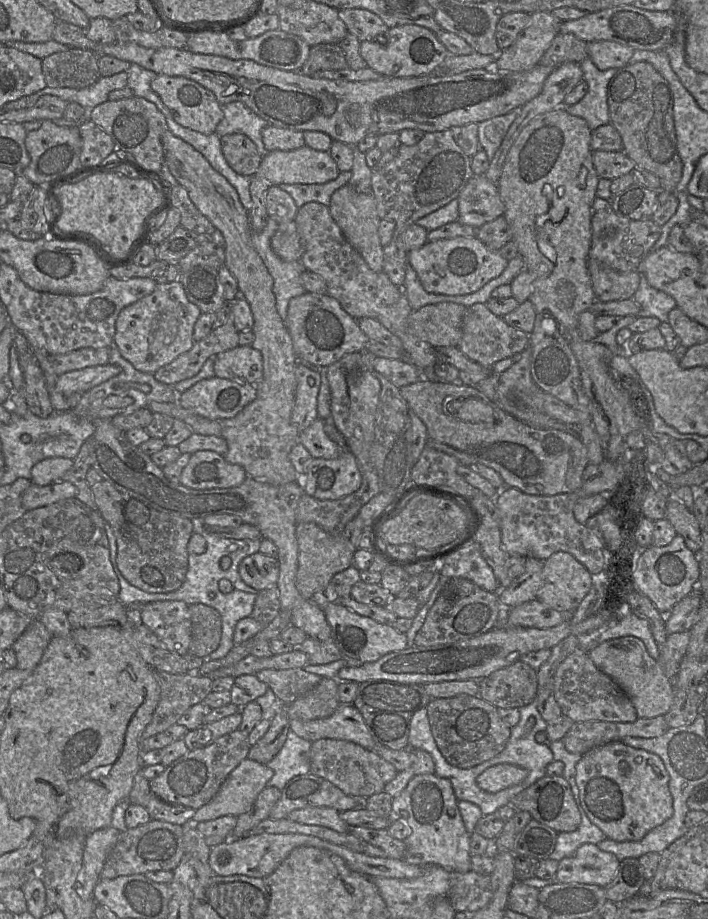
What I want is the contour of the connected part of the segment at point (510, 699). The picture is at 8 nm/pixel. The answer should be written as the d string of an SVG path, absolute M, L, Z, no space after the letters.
M520 660L477 681L479 682L478 696L496 708L519 709L530 704L538 690L537 671Z

